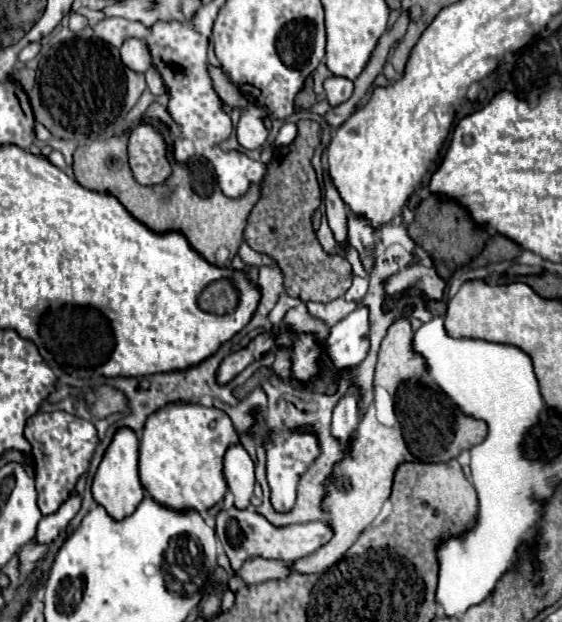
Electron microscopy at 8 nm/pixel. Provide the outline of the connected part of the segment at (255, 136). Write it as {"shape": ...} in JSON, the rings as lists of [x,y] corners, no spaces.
{"shape":[[[249,104],[249,108],[241,112],[241,120],[237,124],[237,140],[245,150],[261,150],[265,146],[269,132],[263,126],[263,116],[265,112],[255,104]]]}

